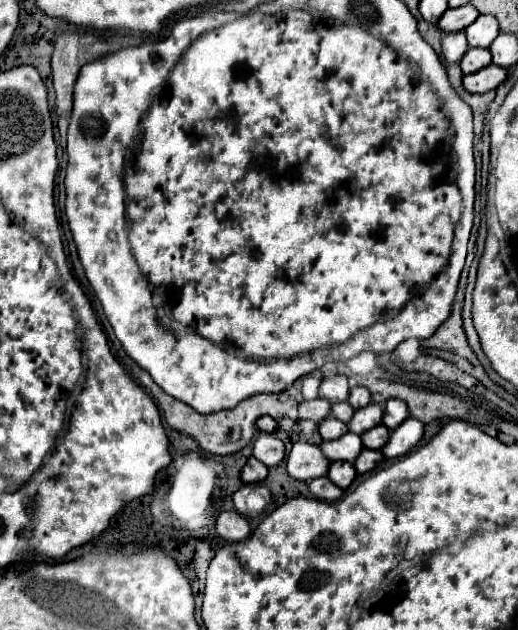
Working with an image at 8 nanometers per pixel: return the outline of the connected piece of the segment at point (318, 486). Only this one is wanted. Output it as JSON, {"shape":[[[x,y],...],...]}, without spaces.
{"shape":[[[318,477],[318,479],[312,479],[310,481],[310,493],[320,499],[320,501],[336,501],[342,497],[342,489],[336,487],[328,477]]]}

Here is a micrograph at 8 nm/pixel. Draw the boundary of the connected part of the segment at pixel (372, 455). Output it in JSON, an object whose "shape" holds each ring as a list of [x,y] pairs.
{"shape":[[[362,449],[360,455],[354,461],[354,467],[358,473],[368,473],[372,469],[378,467],[378,463],[382,463],[382,453],[380,451],[372,451],[372,449]]]}

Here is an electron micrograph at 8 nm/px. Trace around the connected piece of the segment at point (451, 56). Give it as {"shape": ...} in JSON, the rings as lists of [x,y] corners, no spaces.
{"shape":[[[458,31],[458,33],[446,33],[442,37],[442,55],[448,63],[458,63],[466,51],[470,49],[468,41],[466,41],[466,35],[464,31]]]}

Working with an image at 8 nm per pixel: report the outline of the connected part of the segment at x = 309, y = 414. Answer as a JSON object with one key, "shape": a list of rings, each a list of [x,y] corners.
{"shape":[[[312,399],[312,401],[302,401],[298,405],[298,417],[300,419],[312,419],[320,423],[330,415],[330,401],[326,399]]]}

